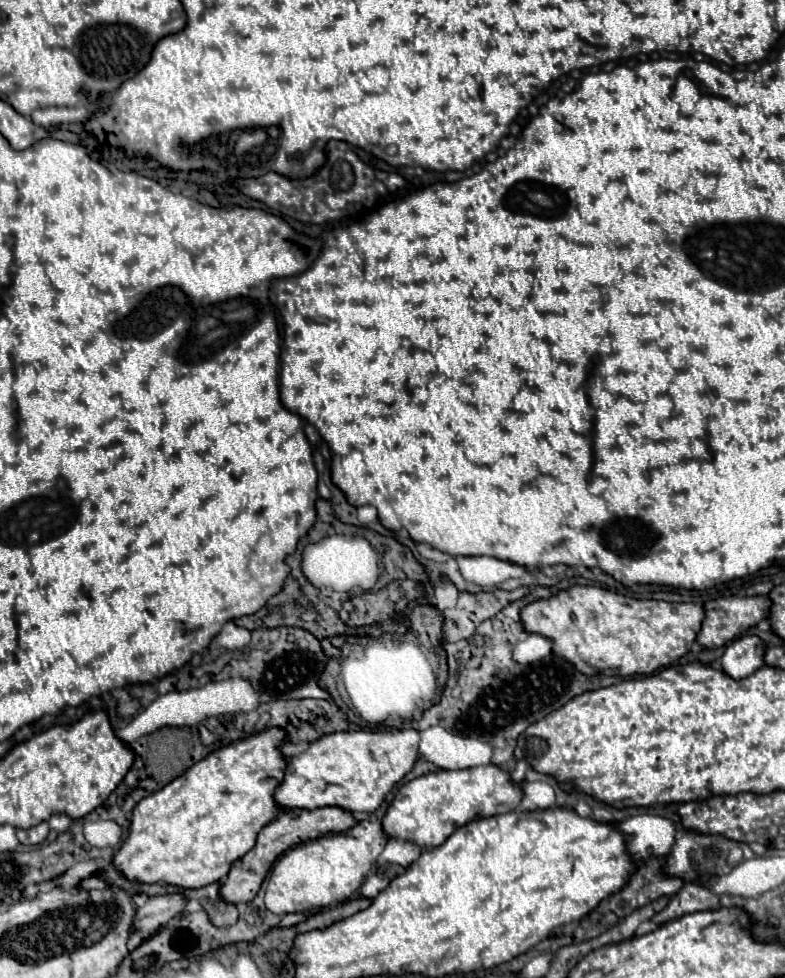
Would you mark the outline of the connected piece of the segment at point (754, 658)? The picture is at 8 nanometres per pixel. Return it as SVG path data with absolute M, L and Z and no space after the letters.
M747 634L733 640L727 646L721 662L723 662L723 670L735 680L739 680L761 668L765 664L763 656L765 656L765 642L759 636Z

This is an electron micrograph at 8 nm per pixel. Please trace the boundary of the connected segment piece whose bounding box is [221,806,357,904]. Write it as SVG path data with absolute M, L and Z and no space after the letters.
M325 806L325 808L315 808L315 810L305 810L305 808L291 808L289 812L283 810L271 824L267 824L261 832L259 832L259 838L257 838L257 844L253 850L249 850L241 860L237 860L231 870L229 870L229 876L227 876L227 882L221 886L221 896L227 900L227 902L233 902L233 904L247 904L251 902L263 880L267 878L273 862L291 846L297 846L301 842L307 842L307 840L315 840L327 832L347 832L351 830L353 826L357 824L357 820L353 818L353 814L349 810L343 810L339 806Z

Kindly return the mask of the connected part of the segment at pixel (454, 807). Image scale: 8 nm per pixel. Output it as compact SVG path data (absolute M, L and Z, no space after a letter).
M497 764L429 772L401 786L383 818L383 830L389 838L411 840L425 848L435 848L441 844L441 840L445 840L445 836L449 836L449 832L461 828L461 824L467 824L477 816L497 816L501 812L511 812L521 804L521 800L521 784L517 784L505 768L497 768Z

